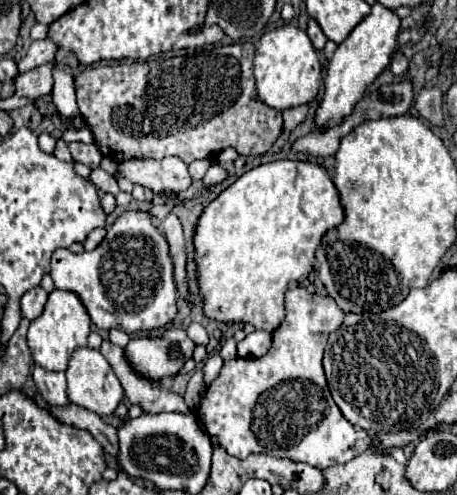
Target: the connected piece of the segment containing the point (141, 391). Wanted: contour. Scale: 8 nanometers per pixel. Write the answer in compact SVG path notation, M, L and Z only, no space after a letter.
M103 341L99 347L101 355L109 361L113 367L115 375L119 377L127 397L131 399L133 405L141 405L145 413L161 413L161 411L175 411L175 413L185 413L191 415L193 411L185 405L183 397L179 397L173 391L163 391L157 381L143 379L135 375L131 365L127 363L123 349L113 345L111 341Z

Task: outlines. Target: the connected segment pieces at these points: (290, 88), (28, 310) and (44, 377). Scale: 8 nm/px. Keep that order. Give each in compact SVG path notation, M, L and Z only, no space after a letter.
M285 25L273 31L267 31L261 35L261 39L255 45L255 59L253 59L253 75L257 81L257 93L259 99L277 109L285 111L289 107L307 105L313 101L319 93L321 85L321 61L317 57L315 47L311 45L305 31L293 25Z
M35 287L31 291L27 291L23 297L21 297L21 315L29 321L37 319L41 313L43 313L43 307L45 307L45 301L47 301L47 293L41 289L41 287Z
M39 365L33 367L33 379L41 397L51 405L67 405L67 381L63 371L47 371Z

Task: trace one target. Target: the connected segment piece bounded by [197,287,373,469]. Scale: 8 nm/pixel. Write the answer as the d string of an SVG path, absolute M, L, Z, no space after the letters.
M295 287L285 295L285 319L273 331L273 343L269 353L263 357L249 359L233 359L227 361L219 373L219 377L207 387L197 417L203 423L213 445L225 447L229 455L237 459L245 459L251 453L283 457L297 463L309 463L319 469L327 469L331 465L347 463L353 457L361 455L373 441L369 431L353 427L339 407L335 405L325 373L323 373L323 349L327 345L327 337L343 323L343 311L329 295L311 295L303 287Z

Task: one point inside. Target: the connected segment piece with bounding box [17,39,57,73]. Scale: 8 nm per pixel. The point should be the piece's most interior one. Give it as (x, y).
(40, 52)

